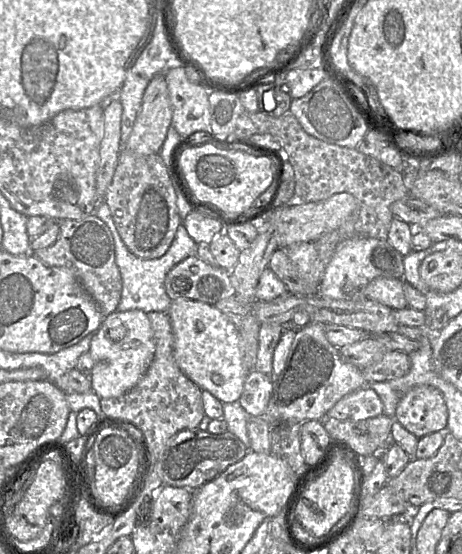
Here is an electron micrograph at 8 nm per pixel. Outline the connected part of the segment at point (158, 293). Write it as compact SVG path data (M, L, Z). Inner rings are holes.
M105 201L98 204L95 215L107 225L115 244L116 264L122 278L121 298L116 311L125 312L130 310L141 310L145 313L167 313L172 300L165 290L165 277L176 264L191 255L196 255L197 243L190 237L184 225L181 224L178 227L171 246L162 257L158 259L141 259L132 254L124 244L116 229L109 206Z

